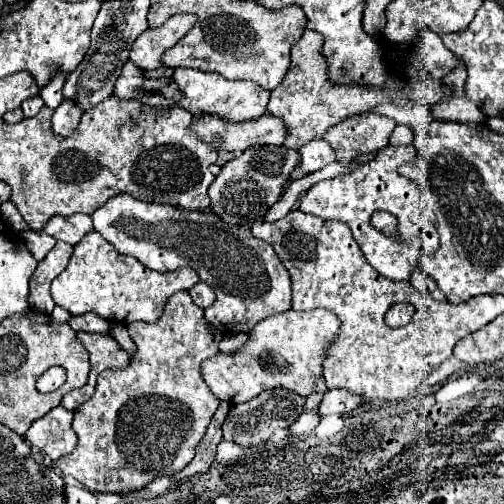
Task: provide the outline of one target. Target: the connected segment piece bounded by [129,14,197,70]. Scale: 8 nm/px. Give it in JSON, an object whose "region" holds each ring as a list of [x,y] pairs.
{"region":[[[175,14],[169,18],[169,22],[157,28],[147,28],[141,36],[137,36],[137,42],[133,42],[129,58],[145,70],[167,68],[161,62],[165,50],[173,48],[179,42],[179,38],[183,38],[193,28],[195,22],[195,14]]]}

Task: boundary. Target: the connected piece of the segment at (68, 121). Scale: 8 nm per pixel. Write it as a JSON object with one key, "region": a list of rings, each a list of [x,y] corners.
{"region":[[[63,100],[59,108],[55,108],[53,112],[53,134],[57,138],[67,138],[69,134],[73,134],[73,130],[79,124],[81,118],[81,110],[71,102],[71,100]]]}

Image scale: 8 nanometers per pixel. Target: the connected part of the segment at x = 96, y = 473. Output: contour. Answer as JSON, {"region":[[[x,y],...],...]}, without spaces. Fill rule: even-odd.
{"region":[[[187,292],[173,294],[165,304],[163,316],[155,324],[133,322],[127,328],[139,348],[137,354],[131,356],[127,368],[105,370],[99,374],[95,394],[75,410],[73,430],[79,438],[77,446],[71,454],[55,462],[63,474],[71,474],[91,492],[127,494],[141,490],[159,476],[181,472],[193,460],[195,448],[219,406],[219,400],[201,378],[201,362],[219,352],[217,344],[223,334],[207,322],[203,310],[193,304]],[[113,450],[121,450],[121,454],[135,454],[135,460],[123,460],[119,454],[113,454]]]}

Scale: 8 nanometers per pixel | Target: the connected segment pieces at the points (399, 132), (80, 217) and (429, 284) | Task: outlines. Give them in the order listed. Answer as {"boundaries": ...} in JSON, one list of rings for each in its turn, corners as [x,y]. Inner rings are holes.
{"boundaries":[[[[397,124],[395,130],[393,130],[393,134],[391,134],[389,144],[395,144],[395,146],[399,146],[399,144],[403,144],[403,146],[405,144],[413,144],[413,130],[409,130],[403,124]]],[[[71,214],[71,216],[53,216],[43,226],[43,232],[53,236],[55,240],[63,240],[75,246],[87,232],[93,232],[91,218],[87,214]]],[[[415,268],[415,272],[411,274],[411,286],[419,292],[433,292],[437,288],[437,284],[433,282],[433,278],[429,278],[429,274],[425,274],[425,270]]]]}

